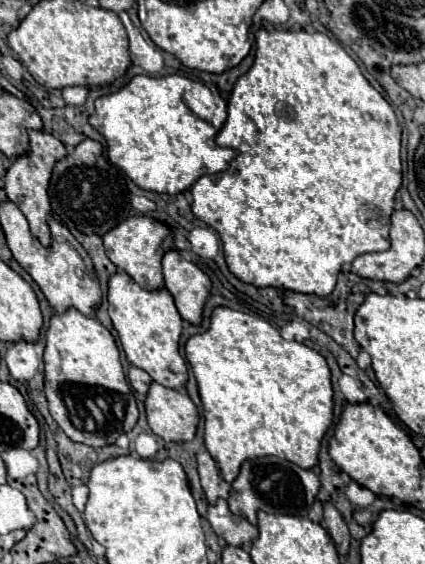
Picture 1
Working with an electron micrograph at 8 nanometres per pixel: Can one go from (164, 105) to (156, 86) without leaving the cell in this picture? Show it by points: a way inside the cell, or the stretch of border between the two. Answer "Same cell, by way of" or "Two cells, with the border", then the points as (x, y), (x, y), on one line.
Same cell, by way of (163, 96)

